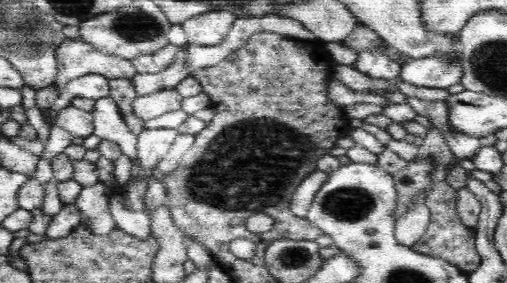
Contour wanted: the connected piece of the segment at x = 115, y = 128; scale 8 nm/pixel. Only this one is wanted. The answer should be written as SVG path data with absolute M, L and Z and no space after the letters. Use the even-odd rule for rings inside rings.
M110 96L95 100L93 109L94 130L93 135L113 141L119 145L122 155L130 159L130 175L127 181L139 182L145 180L149 175L149 170L141 166L139 156L137 156L138 137L127 128L127 124L121 117L118 105Z

